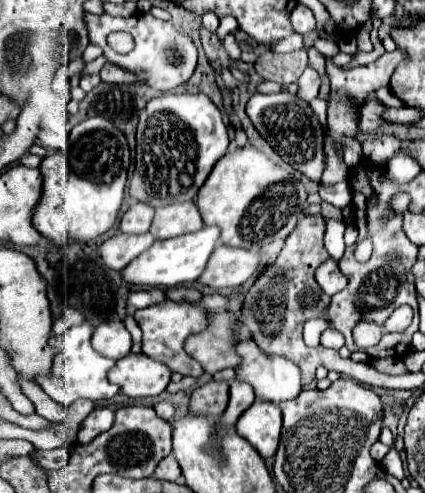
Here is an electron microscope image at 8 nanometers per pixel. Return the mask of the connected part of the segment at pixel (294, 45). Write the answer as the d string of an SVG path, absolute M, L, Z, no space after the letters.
M294 33L292 37L286 37L286 39L280 39L280 41L274 41L274 43L270 43L270 49L276 51L276 53L290 53L290 51L302 49L302 35Z

